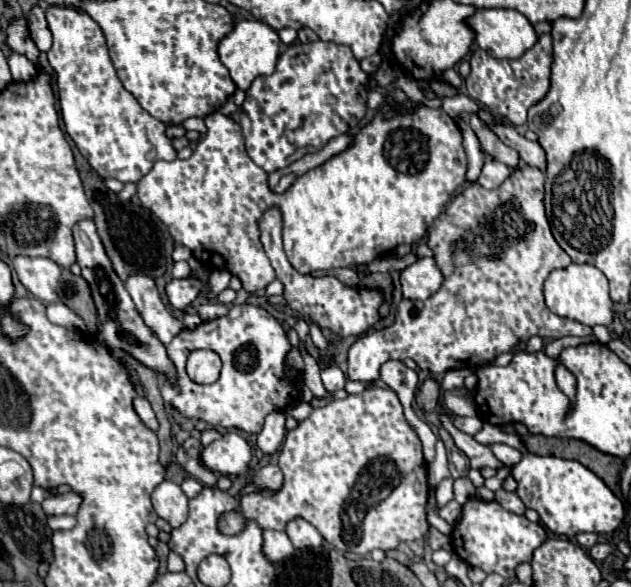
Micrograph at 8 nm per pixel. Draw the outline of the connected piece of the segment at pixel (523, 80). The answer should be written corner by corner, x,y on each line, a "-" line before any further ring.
542,34
540,40
516,60
496,60
486,56
484,50
474,48
470,54
470,76
466,78
468,96
484,106
490,114
508,118
514,126
526,124
526,112
538,104
550,90
550,66
552,66
552,38

